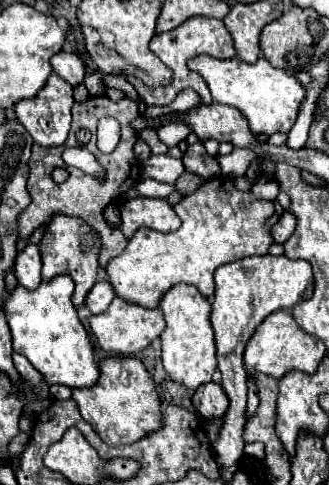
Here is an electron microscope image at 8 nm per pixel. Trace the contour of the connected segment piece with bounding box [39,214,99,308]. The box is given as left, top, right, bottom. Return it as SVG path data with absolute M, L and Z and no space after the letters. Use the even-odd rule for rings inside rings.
M57 214L51 218L51 222L43 234L43 240L39 242L41 260L43 260L43 280L51 280L57 274L69 274L75 282L75 292L73 292L75 308L79 308L85 302L85 294L89 294L89 290L97 282L97 274L99 274L97 246L85 246L85 248L81 246L81 240L87 234L89 234L89 226L85 222L81 222L79 218L73 218L73 216Z

